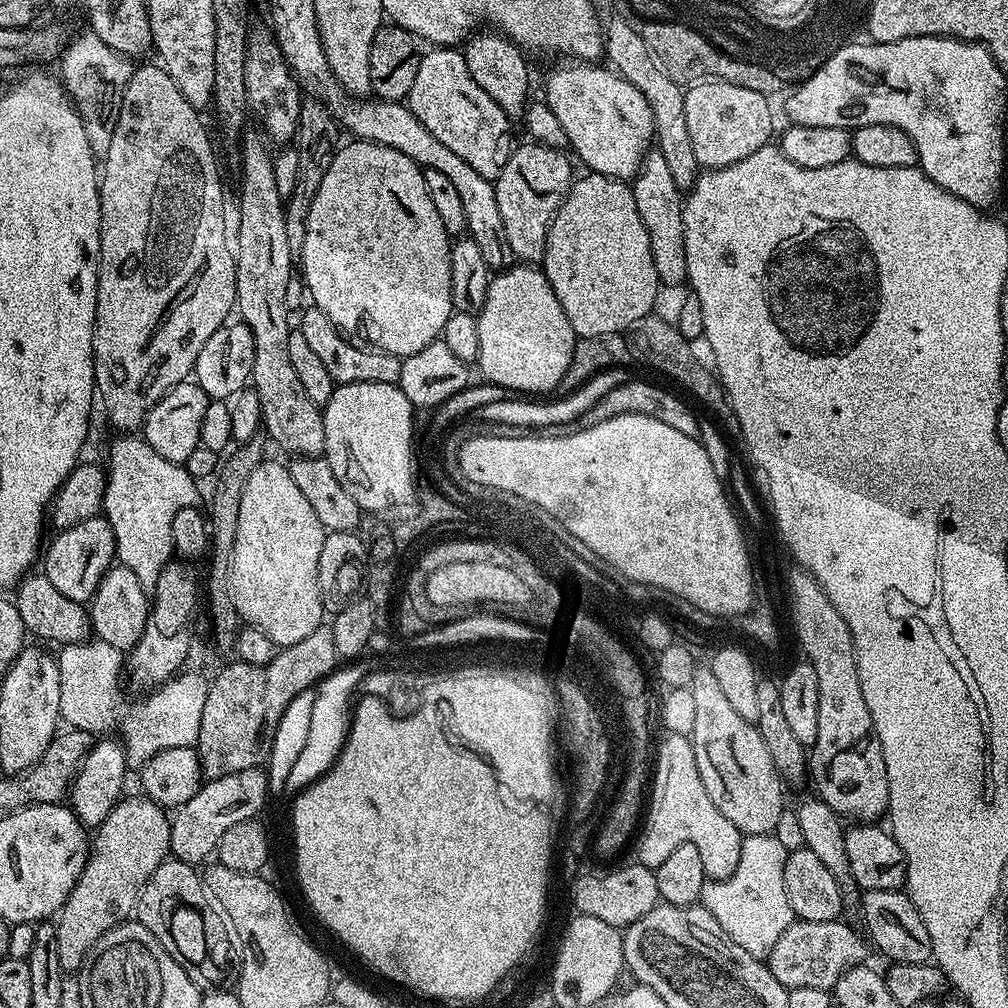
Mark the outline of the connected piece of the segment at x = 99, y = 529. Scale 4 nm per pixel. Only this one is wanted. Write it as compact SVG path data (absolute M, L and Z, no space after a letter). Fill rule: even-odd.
M99 515L94 518L86 518L86 522L78 522L78 526L70 526L57 531L55 535L52 545L49 548L47 545L42 556L42 564L44 560L43 576L50 578L54 590L66 594L66 598L79 604L91 601L102 578L109 568L113 567L116 560L114 530L110 530L108 521L104 519L103 515Z

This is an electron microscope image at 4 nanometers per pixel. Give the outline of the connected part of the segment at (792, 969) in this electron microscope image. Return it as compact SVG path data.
M795 919L778 938L768 957L771 973L779 984L787 989L807 986L830 990L846 969L865 963L869 959L869 943L858 930L857 933L844 923L842 920L806 922Z

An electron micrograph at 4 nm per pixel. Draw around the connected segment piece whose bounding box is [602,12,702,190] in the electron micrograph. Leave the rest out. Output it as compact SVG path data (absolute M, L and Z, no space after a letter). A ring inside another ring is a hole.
M612 12L603 17L604 25L604 50L603 55L608 56L607 63L626 82L638 86L642 90L642 96L646 102L650 102L650 112L654 118L655 147L666 158L666 167L670 169L670 175L674 177L674 186L681 190L690 190L698 179L702 169L698 157L694 154L694 146L690 143L690 130L686 127L686 110L684 109L685 89L682 84L670 78L662 66L662 62L646 46L644 39L640 37L637 25L631 24L624 16Z

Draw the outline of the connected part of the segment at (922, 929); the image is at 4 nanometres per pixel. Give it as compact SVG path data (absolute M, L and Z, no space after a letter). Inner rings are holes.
M870 890L859 897L858 909L864 919L863 931L876 948L889 961L898 964L927 964L932 960L932 939L926 930L926 922L922 922L922 914L914 906L907 891Z

